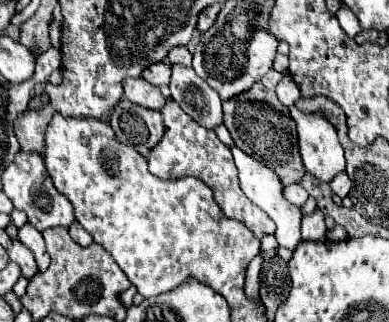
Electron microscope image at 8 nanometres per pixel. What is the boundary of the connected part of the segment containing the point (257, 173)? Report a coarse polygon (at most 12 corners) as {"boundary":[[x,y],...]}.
{"boundary":[[232,148],[242,192],[276,222],[278,246],[294,250],[302,210],[284,200],[276,172]]}

